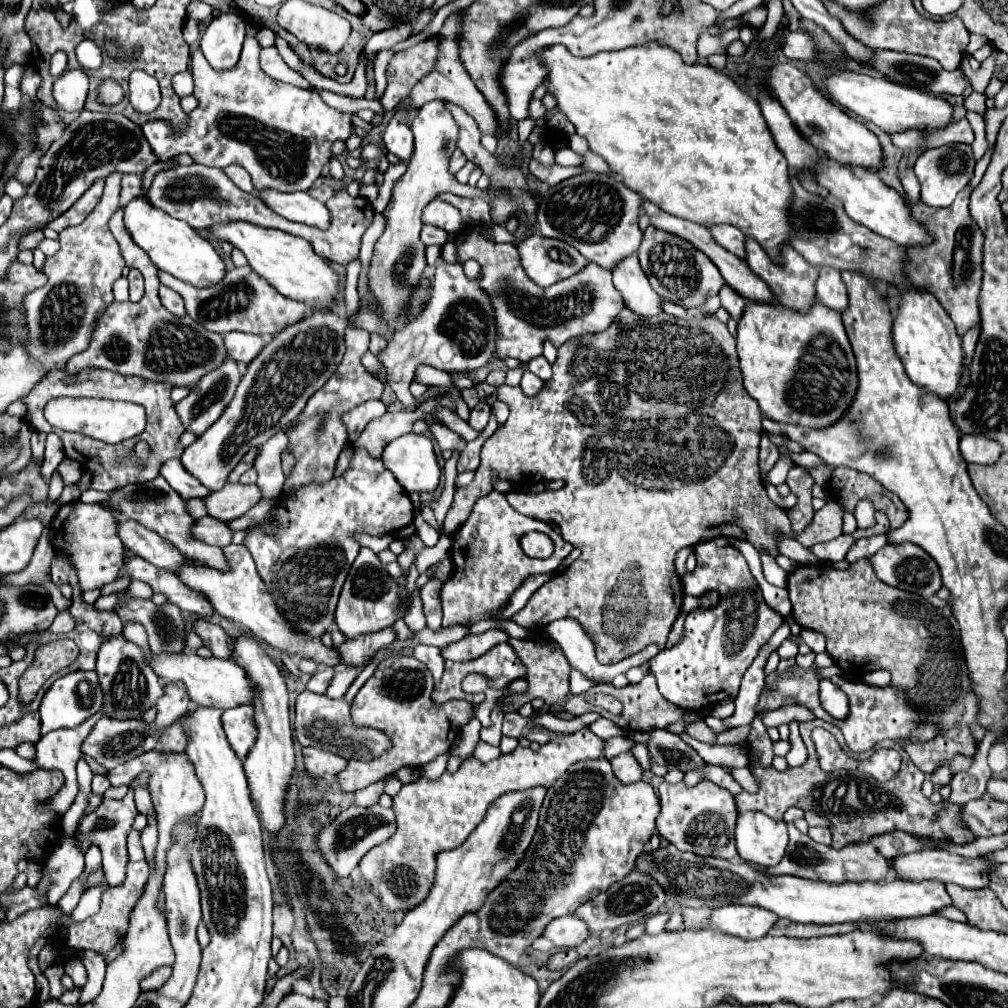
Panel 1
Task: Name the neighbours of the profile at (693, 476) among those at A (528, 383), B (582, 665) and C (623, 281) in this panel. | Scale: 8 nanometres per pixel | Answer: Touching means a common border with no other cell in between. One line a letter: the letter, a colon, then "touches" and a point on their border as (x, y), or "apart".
A: touches (531, 395)
B: touches (593, 643)
C: touches (640, 314)

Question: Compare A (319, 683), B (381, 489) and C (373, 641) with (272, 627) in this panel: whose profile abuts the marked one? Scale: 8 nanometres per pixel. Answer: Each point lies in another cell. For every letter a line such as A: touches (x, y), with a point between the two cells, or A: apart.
A: touches (327, 665)
B: touches (273, 597)
C: touches (340, 658)

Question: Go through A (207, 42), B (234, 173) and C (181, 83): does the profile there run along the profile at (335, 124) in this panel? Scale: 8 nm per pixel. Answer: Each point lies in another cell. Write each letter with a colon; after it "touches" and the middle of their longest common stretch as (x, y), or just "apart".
A: touches (235, 63)
B: touches (245, 170)
C: touches (193, 81)

